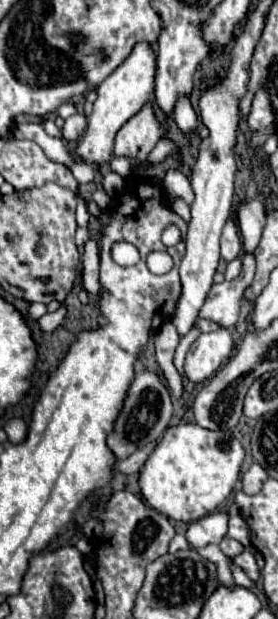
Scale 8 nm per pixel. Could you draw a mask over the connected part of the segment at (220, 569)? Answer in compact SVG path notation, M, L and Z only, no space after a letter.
M209 544L205 548L199 548L197 552L217 566L217 576L223 580L225 586L233 586L233 576L231 576L231 570L229 570L229 558L221 552L219 546Z

